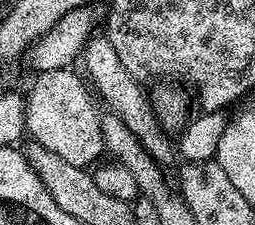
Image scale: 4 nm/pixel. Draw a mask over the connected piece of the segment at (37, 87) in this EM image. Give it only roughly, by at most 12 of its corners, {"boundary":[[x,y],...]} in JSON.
{"boundary":[[41,71],[25,91],[26,134],[69,165],[105,151],[84,76]]}

